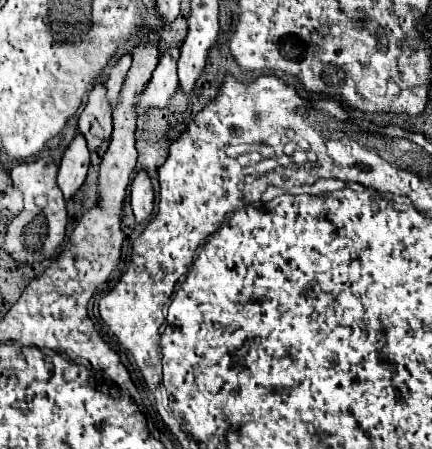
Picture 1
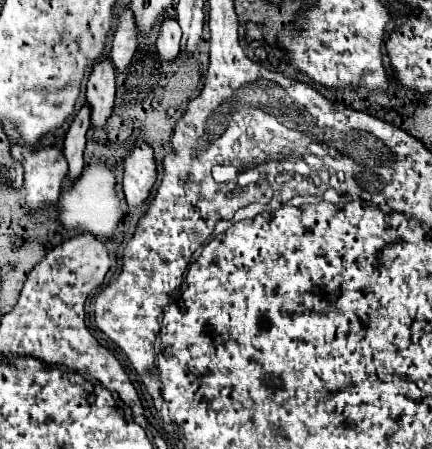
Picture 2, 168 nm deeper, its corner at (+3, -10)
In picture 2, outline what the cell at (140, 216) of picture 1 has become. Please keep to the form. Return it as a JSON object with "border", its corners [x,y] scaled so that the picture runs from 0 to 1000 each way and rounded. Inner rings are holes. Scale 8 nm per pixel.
{"border":[[[319,316],[287,356],[287,432],[301,468],[329,459],[361,405],[356,339],[338,316]]]}

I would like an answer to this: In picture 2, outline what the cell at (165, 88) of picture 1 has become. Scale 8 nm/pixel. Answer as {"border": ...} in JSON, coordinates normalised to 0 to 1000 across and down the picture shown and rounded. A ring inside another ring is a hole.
{"border":[[[384,40],[370,58],[370,80],[361,89],[361,116],[380,138],[407,134],[417,116],[417,58],[407,45]]]}

